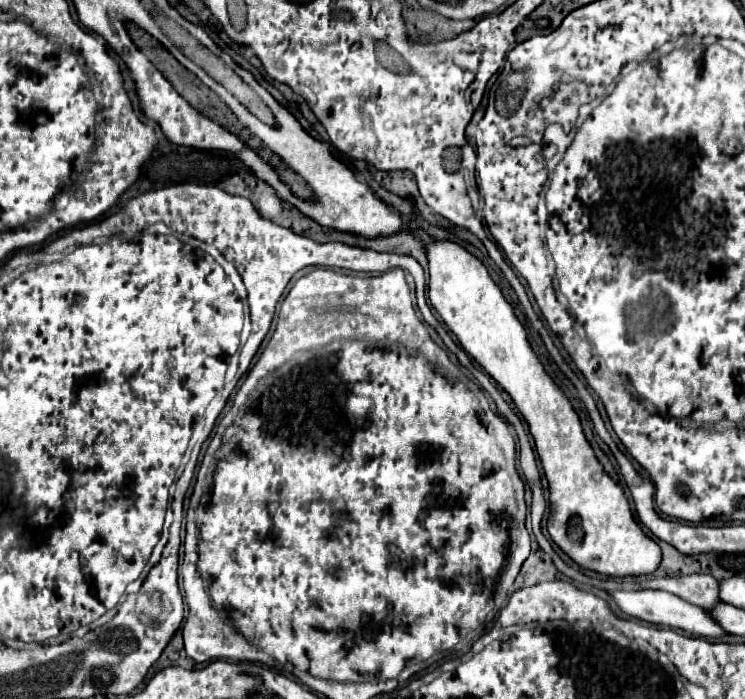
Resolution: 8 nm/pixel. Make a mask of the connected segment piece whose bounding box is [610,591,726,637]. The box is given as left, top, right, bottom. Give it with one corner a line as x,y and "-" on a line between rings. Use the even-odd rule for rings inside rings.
612,591
610,593
616,601
616,605
630,617
648,621
648,623
656,623
656,625
668,625
668,627
676,627
676,629
684,629
692,635
700,635
700,637
722,637
726,635
726,631
722,629
722,625
702,607
686,603
684,599
670,595
666,591

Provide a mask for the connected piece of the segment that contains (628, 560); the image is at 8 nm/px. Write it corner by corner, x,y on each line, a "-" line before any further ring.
424,237
424,245
428,249
428,261
430,261
430,303
442,317
442,321
448,325
448,329
458,337
464,351
474,357
484,371
510,395
516,409
522,413
522,417
528,423
528,431
534,437
536,451
540,457
540,463
544,467
548,487
550,487
550,519
548,519
548,533
552,541
580,567
588,571
596,571
610,577
638,577
638,575
650,575
660,567
662,551
656,541
652,541
640,525
634,521
630,503
624,495
624,489
614,483
608,473
604,473
602,465
594,457
594,451
590,443
584,437
580,419
576,411
572,409
570,401
564,397
564,393
556,387
556,383
546,375
542,363
534,355
528,339
526,329
516,319
510,303
500,293
498,285
488,275
486,267
470,255
464,247
450,243
450,241
434,241
430,237

